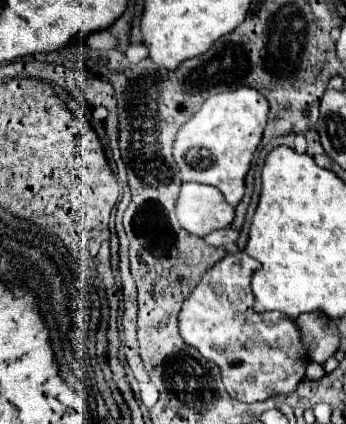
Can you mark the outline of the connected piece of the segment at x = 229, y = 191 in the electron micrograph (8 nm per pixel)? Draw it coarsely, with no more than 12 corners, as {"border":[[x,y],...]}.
{"border":[[252,88],[220,92],[180,126],[182,182],[230,206],[266,126]]}

